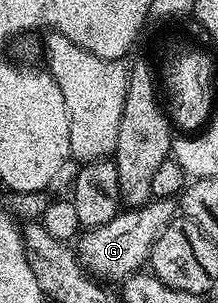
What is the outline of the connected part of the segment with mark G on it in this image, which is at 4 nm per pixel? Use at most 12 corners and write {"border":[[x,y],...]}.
{"border":[[153,199],[79,234],[81,265],[101,283],[149,264],[178,205]]}

